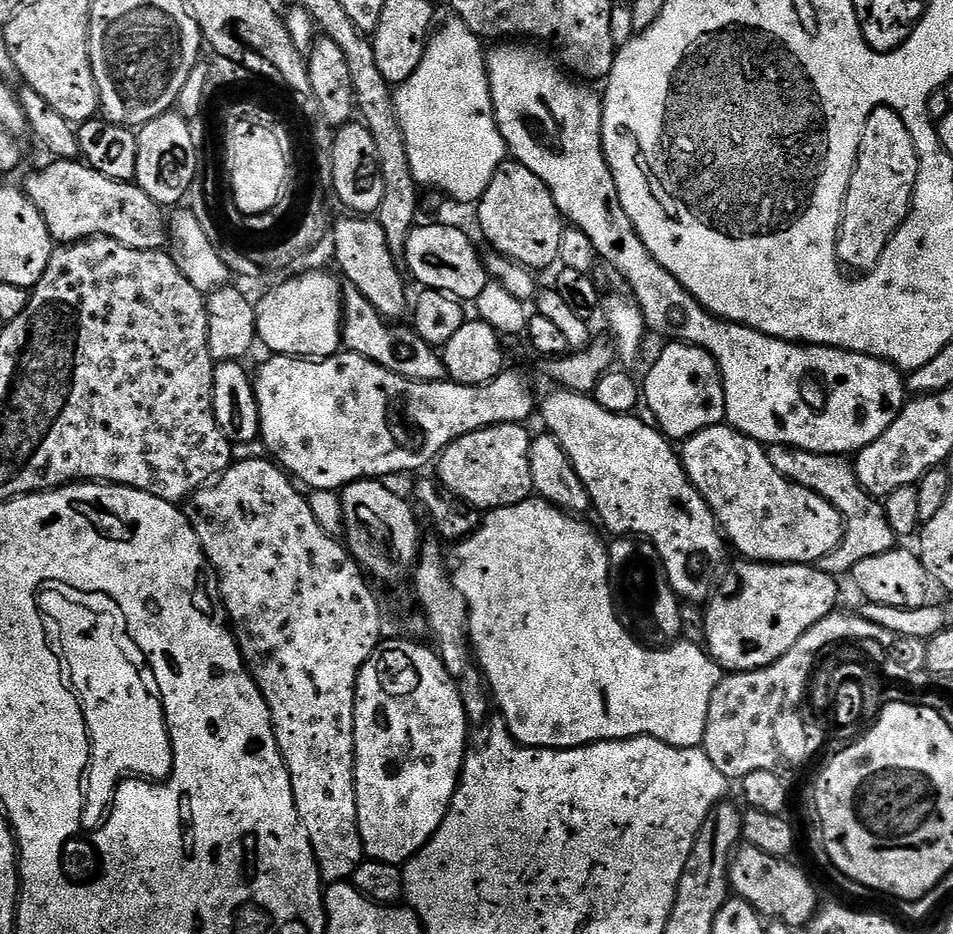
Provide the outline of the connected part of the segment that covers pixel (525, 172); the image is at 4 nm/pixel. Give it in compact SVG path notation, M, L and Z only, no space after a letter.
M505 158L498 166L494 178L490 178L490 186L480 195L475 208L485 238L492 243L491 247L501 256L509 256L511 260L518 261L524 268L533 270L548 268L559 258L560 247L564 244L566 221L560 215L546 182L542 182L542 178L538 178L538 174L534 174L534 170L522 166L516 160Z

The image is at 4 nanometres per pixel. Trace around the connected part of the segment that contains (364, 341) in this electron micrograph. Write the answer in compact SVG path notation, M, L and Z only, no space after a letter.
M345 283L342 288L342 344L347 351L356 352L362 358L370 358L370 362L380 364L386 370L390 370L399 376L405 376L407 380L425 380L434 382L445 379L443 355L433 345L428 344L417 334L415 327L408 326L400 322L389 322L380 316L366 298L353 284Z

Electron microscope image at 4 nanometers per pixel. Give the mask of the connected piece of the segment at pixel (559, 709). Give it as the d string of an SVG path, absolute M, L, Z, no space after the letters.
M529 498L514 506L491 509L490 514L483 517L479 530L467 540L459 541L458 548L460 572L458 568L458 579L455 583L458 590L462 590L462 598L468 603L468 633L472 639L472 650L491 695L497 701L516 700L514 735L518 743L525 744L527 748L582 748L585 744L599 744L602 740L631 740L633 736L653 736L675 748L698 748L703 745L712 693L708 690L699 692L696 687L714 689L718 682L718 678L712 676L711 663L700 668L700 659L705 659L706 656L705 649L699 644L676 642L668 646L665 652L651 652L640 645L637 637L633 636L616 616L612 591L608 585L609 549L604 549L599 534L584 518L563 512L539 498Z

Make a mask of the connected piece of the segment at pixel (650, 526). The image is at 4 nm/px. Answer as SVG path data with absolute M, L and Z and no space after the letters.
M552 390L548 397L543 397L542 403L539 405L539 415L544 415L544 424L547 431L562 446L562 450L566 450L566 454L570 458L570 462L574 462L574 470L578 470L578 478L582 478L582 486L586 486L586 490L592 499L592 508L594 512L600 515L600 520L612 532L633 532L634 535L640 536L645 541L651 543L656 549L656 553L660 555L660 561L664 563L664 571L668 574L668 583L671 584L673 592L684 602L704 602L711 597L714 591L714 585L718 580L718 573L721 571L720 563L724 560L724 544L726 548L726 540L722 535L722 529L716 522L716 515L710 510L710 506L704 501L703 492L699 492L692 485L690 478L684 469L684 461L681 453L674 449L673 441L669 440L659 428L651 423L643 424L639 420L639 415L629 414L627 416L619 416L618 414L610 414L610 410L603 408L591 395L582 392L569 392L567 390Z

